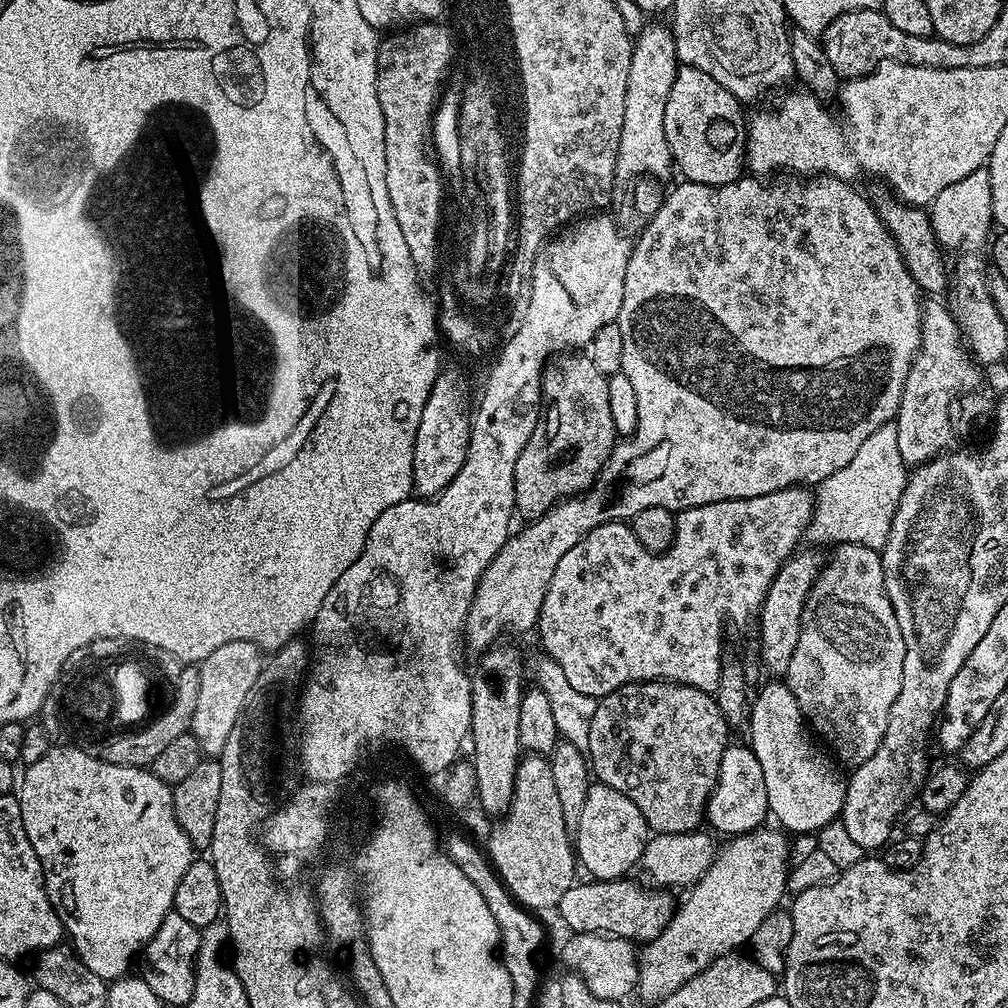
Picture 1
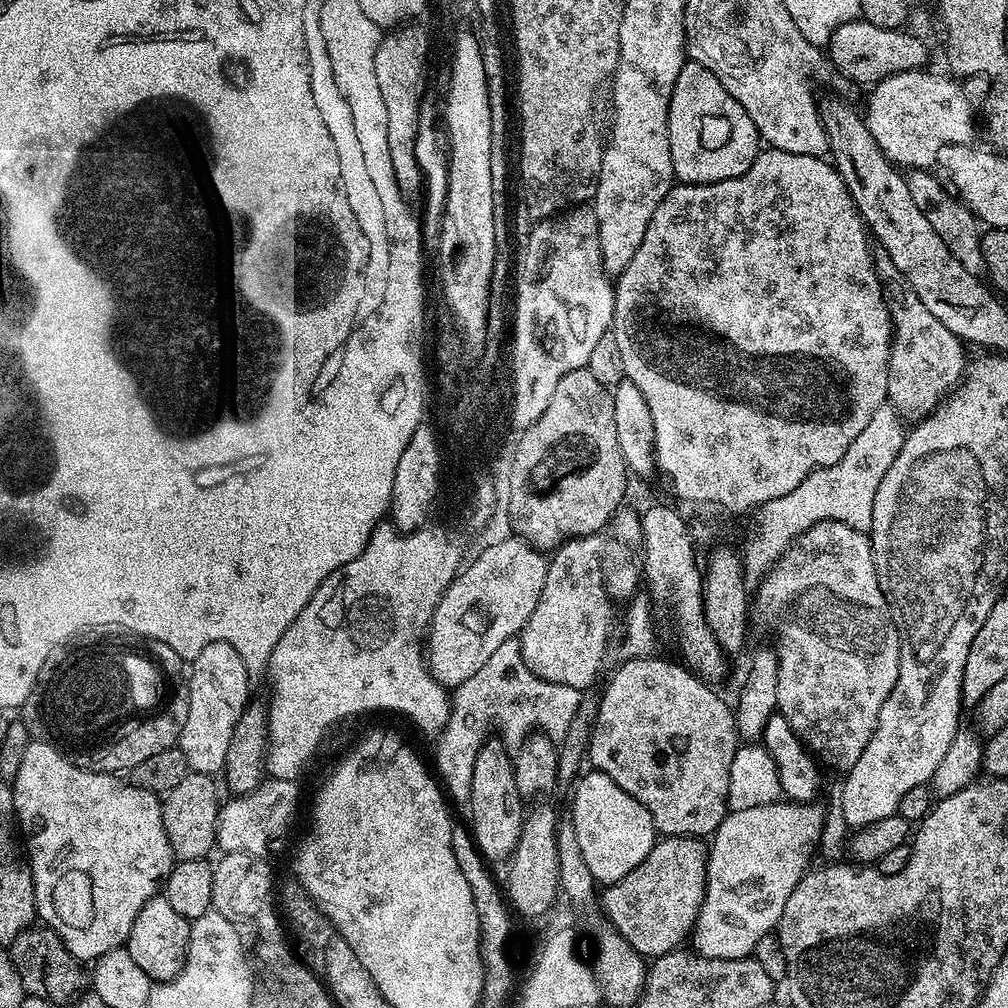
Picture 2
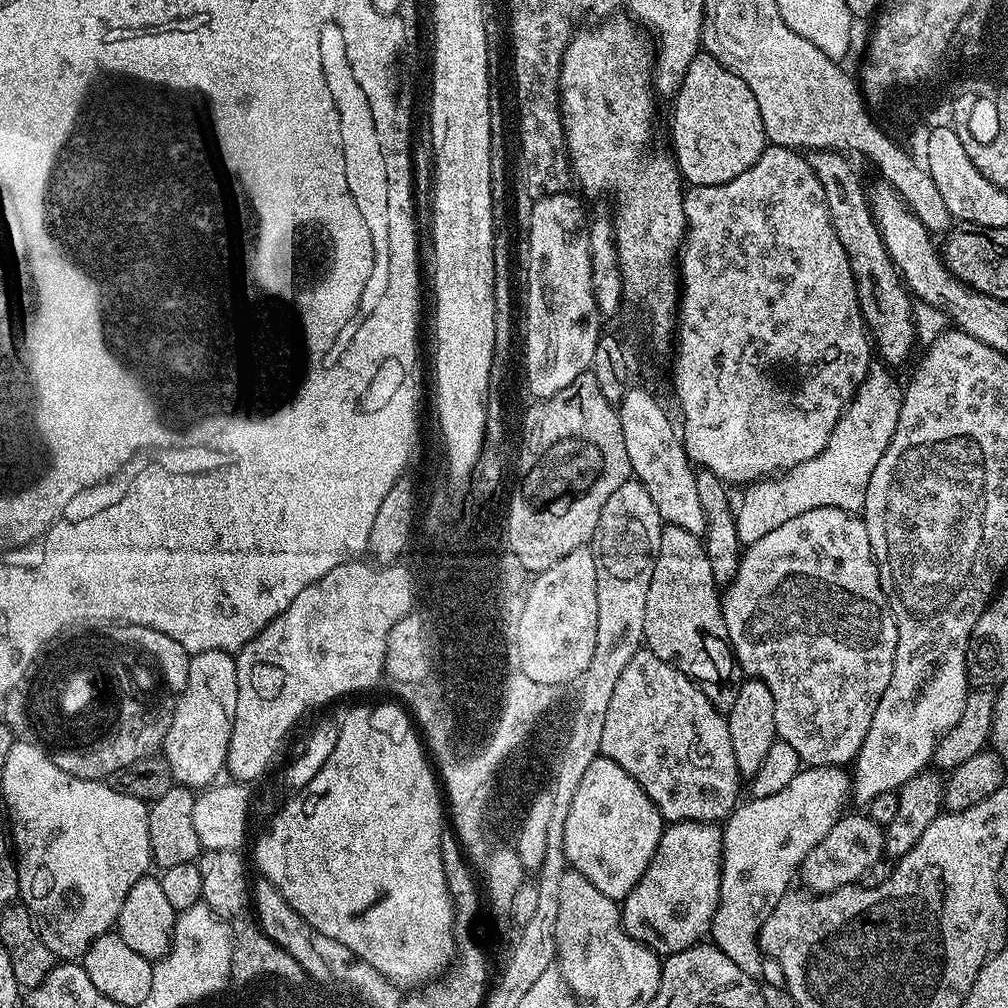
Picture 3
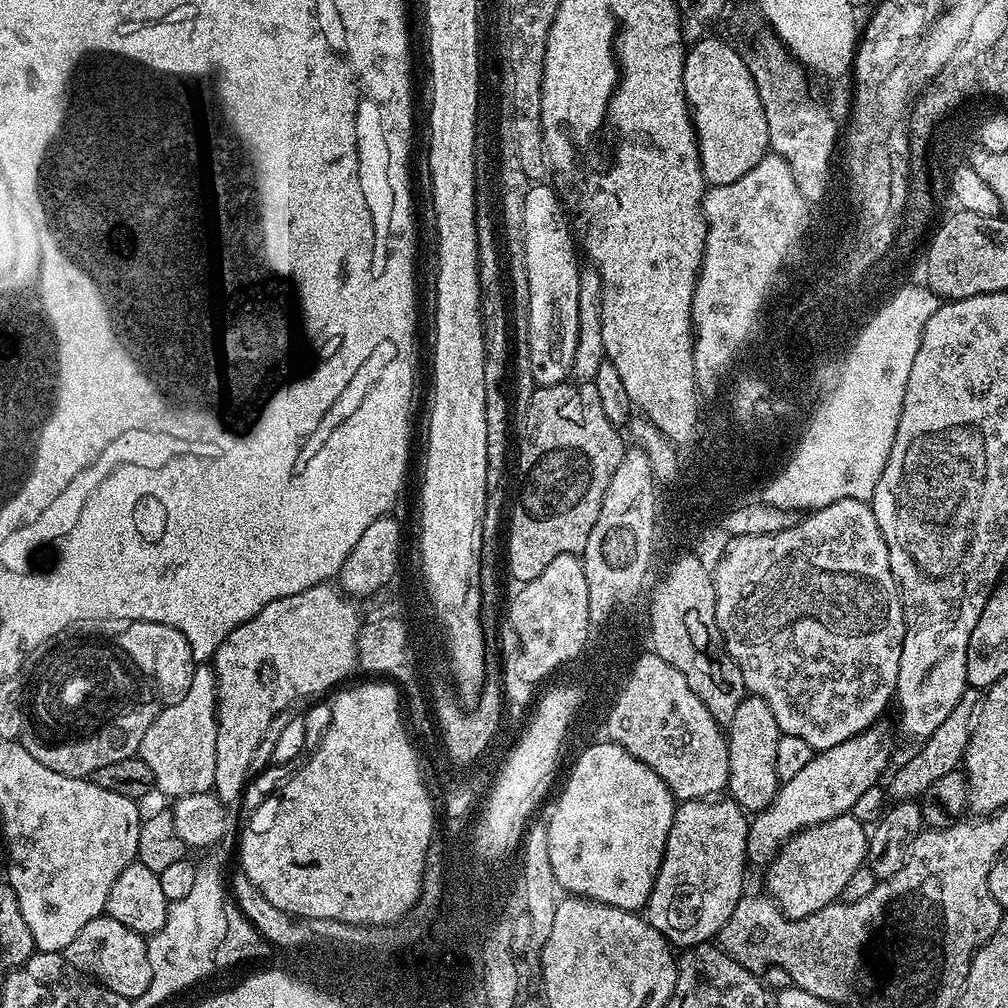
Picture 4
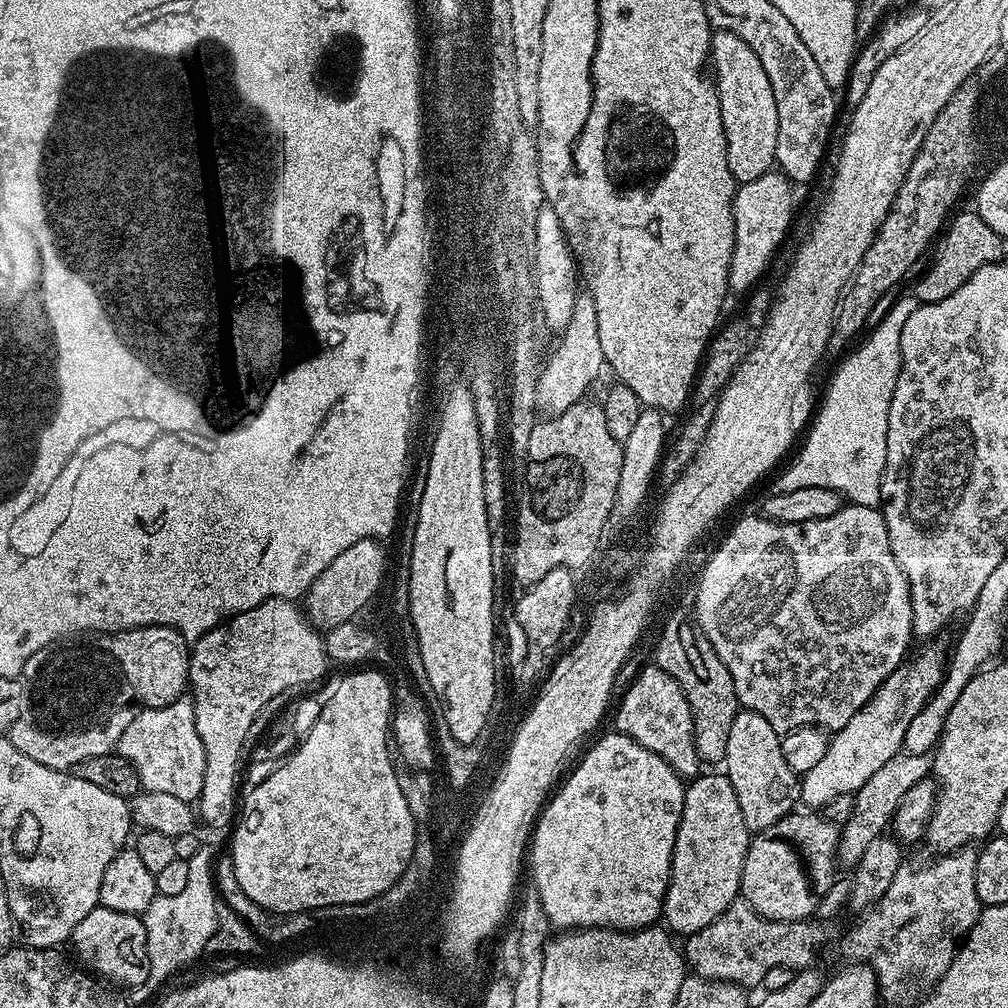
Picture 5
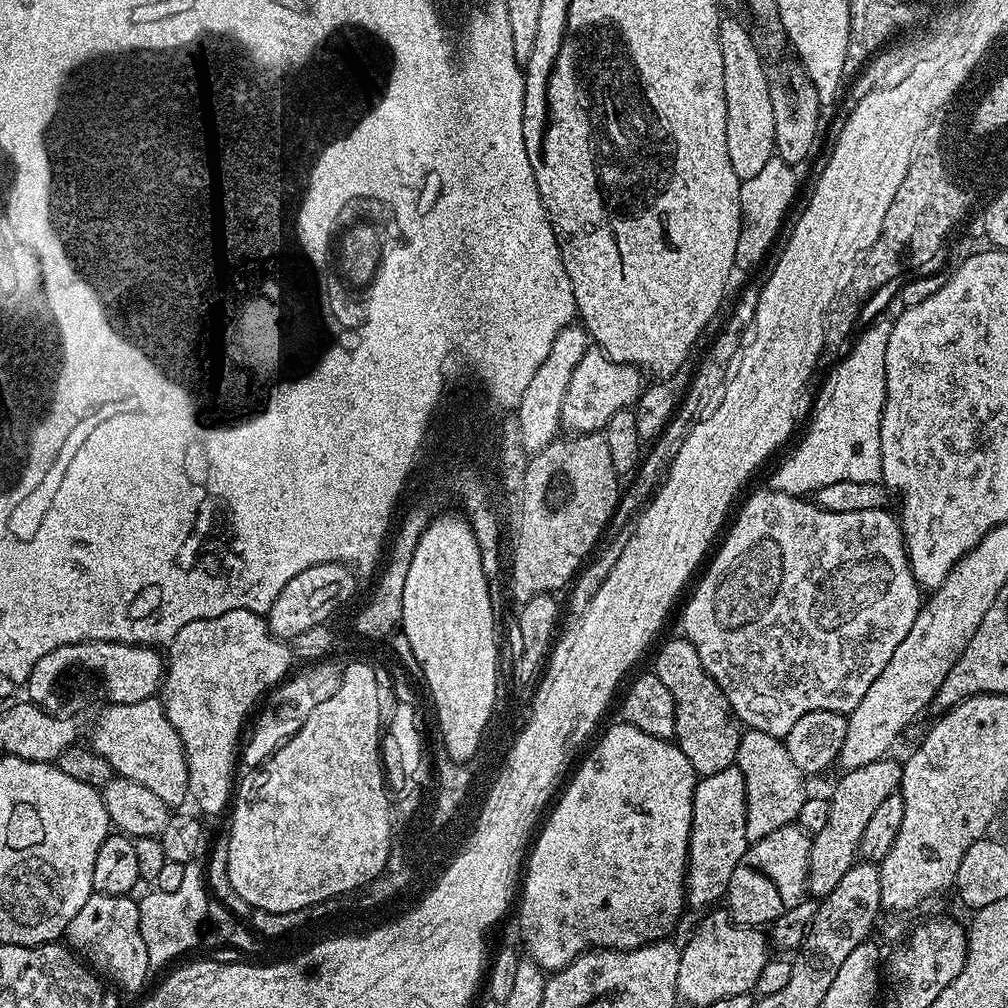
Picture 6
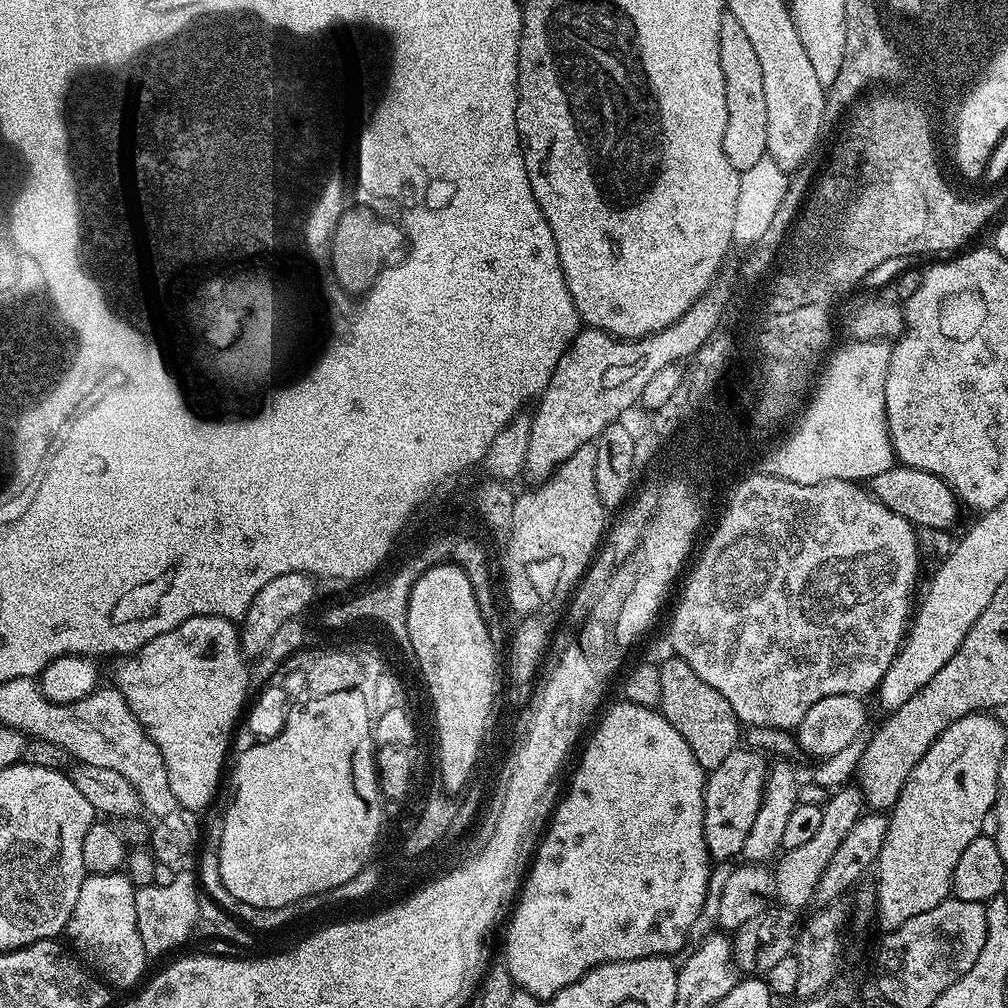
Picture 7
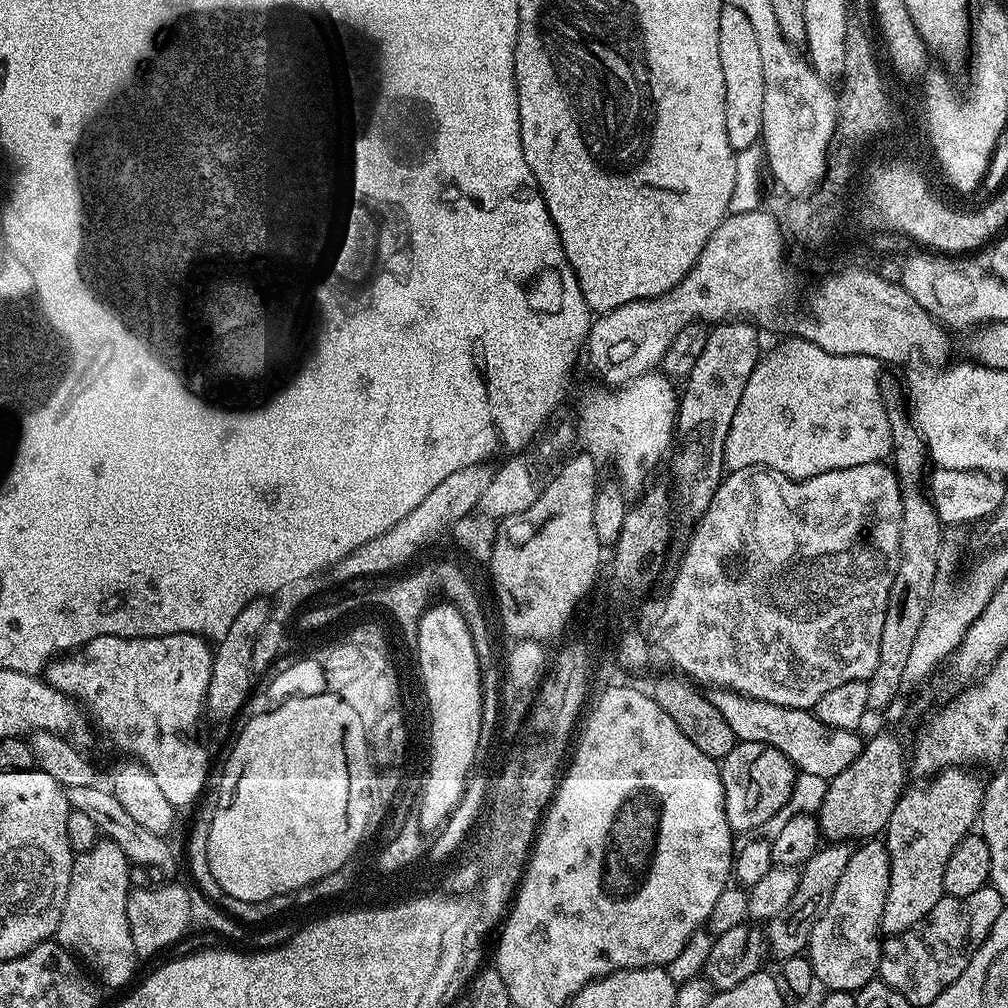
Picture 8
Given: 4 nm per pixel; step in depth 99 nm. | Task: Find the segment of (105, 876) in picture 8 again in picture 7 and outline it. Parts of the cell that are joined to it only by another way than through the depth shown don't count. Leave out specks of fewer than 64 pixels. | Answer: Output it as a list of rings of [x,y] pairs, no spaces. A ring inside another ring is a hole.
[[[123,871],[111,872],[108,876],[85,875],[82,890],[78,890],[78,902],[74,902],[74,910],[68,919],[67,943],[74,949],[75,955],[113,989],[132,988],[136,983],[139,985],[145,979],[144,967],[150,963],[136,929],[136,890],[136,885]]]

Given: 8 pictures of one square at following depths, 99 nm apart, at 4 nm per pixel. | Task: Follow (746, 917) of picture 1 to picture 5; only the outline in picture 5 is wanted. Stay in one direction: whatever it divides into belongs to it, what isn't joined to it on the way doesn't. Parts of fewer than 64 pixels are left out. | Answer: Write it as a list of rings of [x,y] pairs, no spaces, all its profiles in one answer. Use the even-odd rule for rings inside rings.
[[[924,648],[917,656],[909,655],[905,663],[899,664],[884,679],[882,686],[878,686],[878,690],[869,698],[866,706],[862,706],[862,710],[858,710],[858,714],[854,714],[854,718],[850,718],[850,722],[846,722],[846,726],[835,729],[831,733],[826,754],[822,754],[822,759],[809,772],[803,773],[800,780],[800,800],[808,803],[805,805],[809,809],[820,810],[834,798],[838,798],[842,794],[855,794],[859,788],[866,786],[868,779],[885,762],[890,762],[890,758],[894,758],[901,752],[906,738],[906,729],[910,727],[914,714],[918,714],[918,710],[922,710],[928,705],[928,700],[936,692],[937,686],[944,681],[945,671],[945,653],[943,656],[936,648]]]

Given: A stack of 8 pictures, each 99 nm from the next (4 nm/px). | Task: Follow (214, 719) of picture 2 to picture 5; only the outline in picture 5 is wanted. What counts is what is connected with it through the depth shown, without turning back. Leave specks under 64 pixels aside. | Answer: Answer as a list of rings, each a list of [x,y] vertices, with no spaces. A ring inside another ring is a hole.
[[[179,698],[161,708],[144,708],[123,731],[115,751],[129,760],[134,770],[138,770],[141,789],[158,794],[171,794],[174,798],[189,802],[199,801],[202,782],[206,778],[206,750],[202,746],[202,738],[198,738],[196,706],[191,699]]]

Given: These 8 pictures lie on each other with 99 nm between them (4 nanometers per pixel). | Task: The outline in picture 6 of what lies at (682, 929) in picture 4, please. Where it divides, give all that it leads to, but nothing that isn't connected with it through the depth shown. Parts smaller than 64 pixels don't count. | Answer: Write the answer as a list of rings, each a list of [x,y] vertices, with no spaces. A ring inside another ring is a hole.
[[[736,767],[718,770],[718,774],[701,776],[697,779],[692,807],[692,825],[688,843],[688,874],[686,877],[686,900],[699,910],[707,909],[716,899],[723,897],[730,886],[730,877],[734,875],[734,866],[738,866],[742,854],[746,854],[750,841],[746,838],[746,782]]]

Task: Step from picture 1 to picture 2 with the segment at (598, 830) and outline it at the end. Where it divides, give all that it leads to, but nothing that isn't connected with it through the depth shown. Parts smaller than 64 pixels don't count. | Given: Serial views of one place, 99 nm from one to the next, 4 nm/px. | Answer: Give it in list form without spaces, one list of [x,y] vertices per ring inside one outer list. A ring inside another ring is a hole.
[[[595,770],[585,771],[575,781],[575,788],[570,818],[574,822],[574,834],[578,834],[582,858],[586,858],[593,880],[607,886],[626,878],[626,874],[650,854],[658,839],[650,810],[646,810],[638,798],[626,794],[614,778]]]

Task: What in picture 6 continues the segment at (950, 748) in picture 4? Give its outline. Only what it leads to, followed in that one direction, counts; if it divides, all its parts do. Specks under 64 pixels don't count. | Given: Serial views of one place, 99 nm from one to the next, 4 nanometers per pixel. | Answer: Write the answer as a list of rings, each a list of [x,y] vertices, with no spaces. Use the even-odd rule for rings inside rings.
[[[892,759],[875,760],[866,766],[847,769],[843,773],[844,777],[833,786],[832,796],[828,800],[830,816],[826,818],[826,826],[814,833],[810,846],[806,888],[813,897],[823,898],[830,895],[834,886],[842,882],[846,870],[850,870],[850,866],[857,863],[862,834],[869,825],[870,818],[874,818],[878,802],[890,798],[890,794],[899,789],[902,764],[899,759]]]

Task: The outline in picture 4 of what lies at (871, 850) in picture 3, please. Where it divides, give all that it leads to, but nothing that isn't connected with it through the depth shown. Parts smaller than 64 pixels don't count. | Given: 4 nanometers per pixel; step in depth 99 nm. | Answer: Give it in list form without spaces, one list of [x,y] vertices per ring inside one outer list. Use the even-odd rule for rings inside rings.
[[[839,816],[830,822],[816,824],[813,828],[801,828],[793,832],[790,839],[777,851],[768,872],[767,895],[773,904],[779,906],[780,911],[790,920],[806,918],[826,906],[830,906],[842,894],[842,886],[850,882],[854,870],[865,867],[868,855],[869,829],[860,824],[853,816]]]

